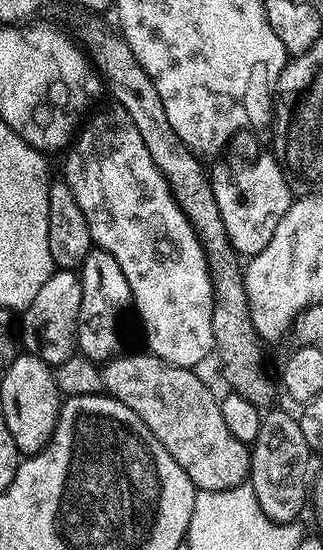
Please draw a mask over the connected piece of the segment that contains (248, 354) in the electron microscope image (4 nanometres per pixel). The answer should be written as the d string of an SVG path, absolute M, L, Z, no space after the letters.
M85 17L76 38L92 66L99 72L107 91L113 94L112 102L125 110L131 121L135 121L135 129L139 129L139 137L143 137L143 145L147 145L151 161L155 161L155 165L168 180L177 204L183 208L189 223L200 237L205 259L209 262L209 274L213 277L213 346L216 358L221 358L225 379L233 386L230 387L232 394L247 397L247 401L256 407L272 408L277 391L279 395L279 387L274 380L274 384L269 380L265 363L261 360L260 345L263 340L249 315L243 263L233 250L227 229L219 217L219 205L215 205L215 193L209 183L207 167L201 164L204 162L191 149L187 149L187 145L183 145L183 141L179 141L179 133L171 129L171 121L167 121L167 112L163 110L163 101L159 101L155 81L151 81L143 65L135 61L135 53L131 53L125 36L114 28L113 32L101 19L104 18Z

